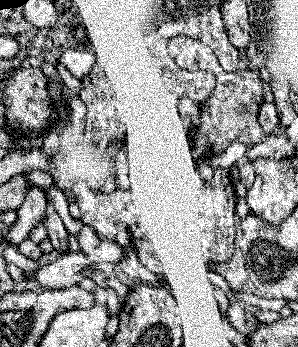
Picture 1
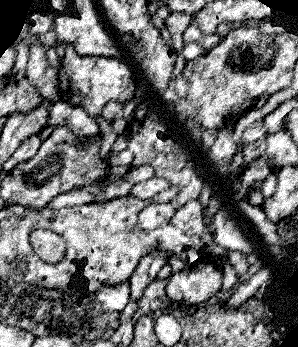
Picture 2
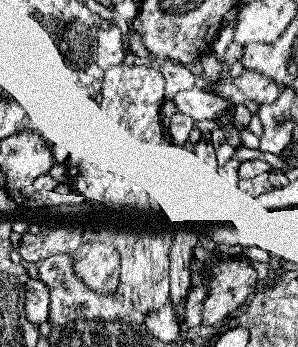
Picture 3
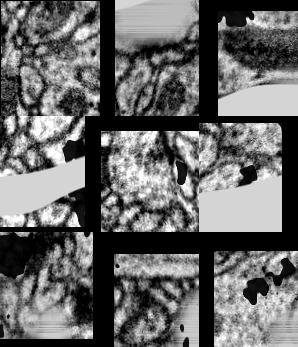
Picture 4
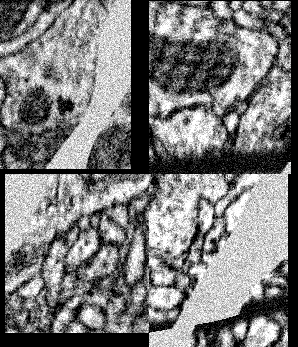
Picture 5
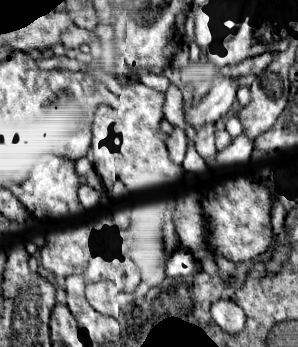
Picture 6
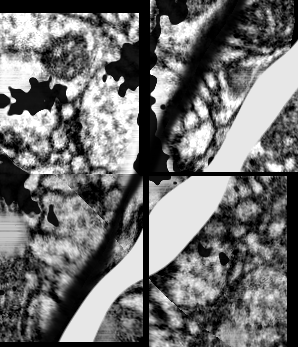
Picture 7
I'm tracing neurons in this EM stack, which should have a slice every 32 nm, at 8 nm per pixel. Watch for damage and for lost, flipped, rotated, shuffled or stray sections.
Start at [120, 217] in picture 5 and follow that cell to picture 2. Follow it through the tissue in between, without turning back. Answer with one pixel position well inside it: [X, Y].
[239, 261]

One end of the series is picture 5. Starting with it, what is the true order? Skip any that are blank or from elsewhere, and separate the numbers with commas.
5, 4, 2, 3, 1, 7, 6

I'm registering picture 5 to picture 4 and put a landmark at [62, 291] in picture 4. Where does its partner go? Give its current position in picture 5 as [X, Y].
[279, 333]

